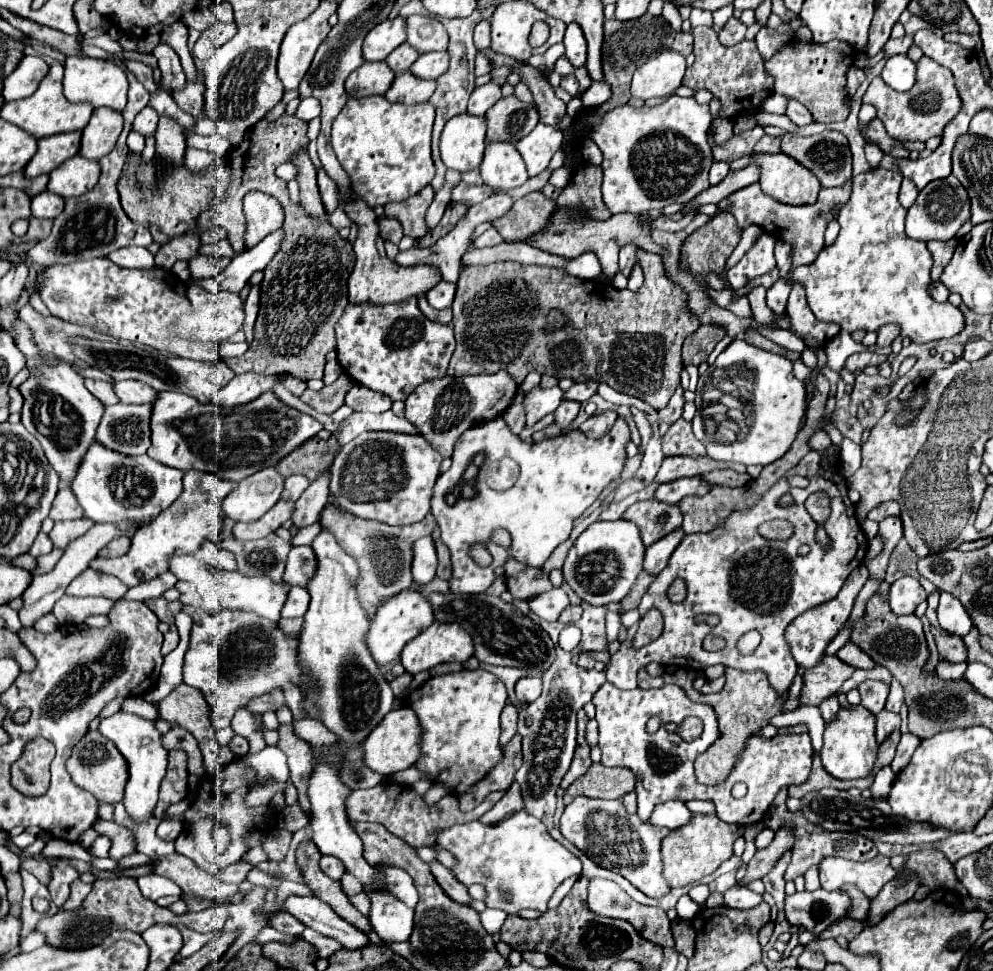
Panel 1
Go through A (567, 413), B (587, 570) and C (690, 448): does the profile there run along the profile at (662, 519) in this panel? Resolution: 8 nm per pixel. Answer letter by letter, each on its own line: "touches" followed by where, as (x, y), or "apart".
A: apart
B: touches (638, 530)
C: apart

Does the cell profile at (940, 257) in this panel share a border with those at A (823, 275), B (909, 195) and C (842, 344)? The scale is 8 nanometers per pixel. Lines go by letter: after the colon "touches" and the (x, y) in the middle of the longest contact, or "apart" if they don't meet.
A: touches (932, 262)
B: apart
C: apart

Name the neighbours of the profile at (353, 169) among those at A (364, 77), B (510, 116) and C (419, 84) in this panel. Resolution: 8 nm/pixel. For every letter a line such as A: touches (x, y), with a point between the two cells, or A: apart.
A: touches (366, 96)
B: apart
C: touches (403, 103)

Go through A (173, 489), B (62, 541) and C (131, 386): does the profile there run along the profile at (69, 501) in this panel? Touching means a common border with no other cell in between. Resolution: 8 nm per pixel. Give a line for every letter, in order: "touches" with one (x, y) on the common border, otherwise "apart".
A: touches (77, 501)
B: touches (69, 519)
C: apart

